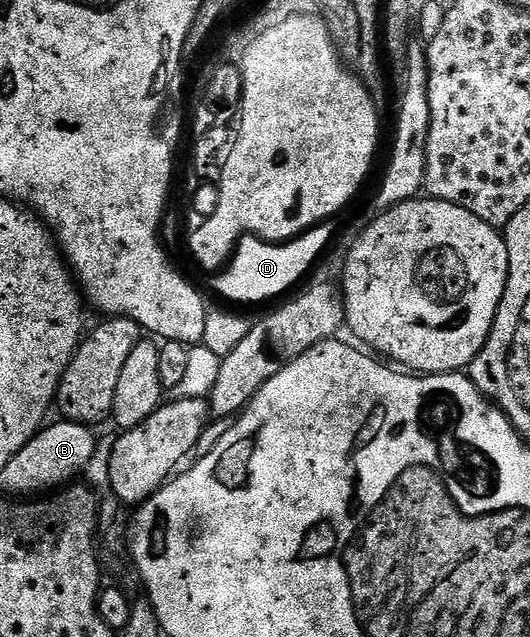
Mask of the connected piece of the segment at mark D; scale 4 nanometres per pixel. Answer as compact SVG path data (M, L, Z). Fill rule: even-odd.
M319 217L287 237L268 237L257 230L242 230L235 239L234 253L226 254L225 260L210 270L217 274L217 289L225 289L226 302L242 301L245 305L287 292L324 251L333 233L331 226L329 221Z

